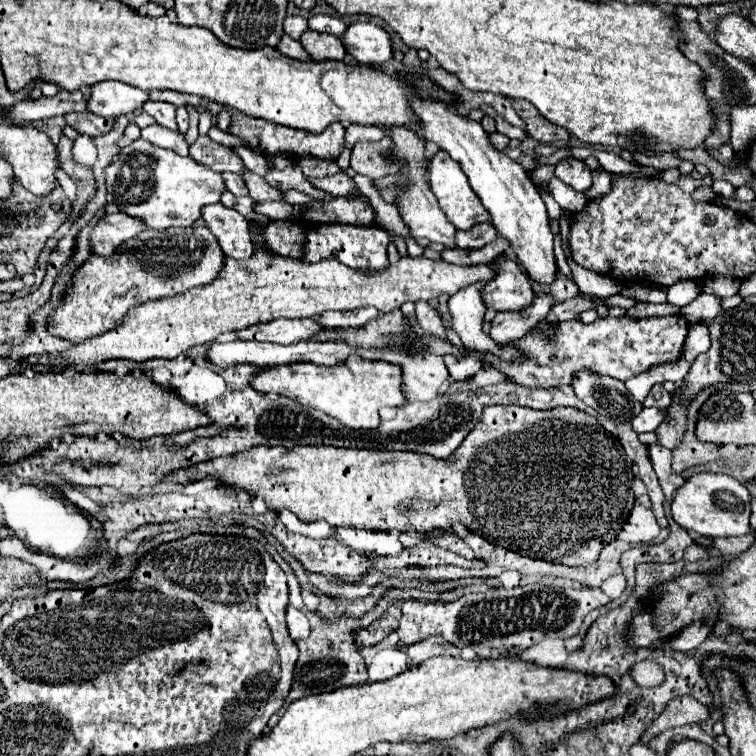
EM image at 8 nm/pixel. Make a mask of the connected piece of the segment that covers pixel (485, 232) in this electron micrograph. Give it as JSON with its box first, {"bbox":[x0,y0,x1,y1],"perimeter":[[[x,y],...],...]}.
{"bbox":[456,222,496,250],"perimeter":[[[482,222],[472,226],[470,230],[458,230],[456,232],[456,246],[464,250],[480,250],[496,240],[496,230],[490,222]]]}

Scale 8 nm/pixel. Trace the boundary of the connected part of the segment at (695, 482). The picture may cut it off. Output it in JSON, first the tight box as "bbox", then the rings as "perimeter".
{"bbox":[672,472,750,536],"perimeter":[[[702,472],[692,476],[676,490],[672,500],[672,518],[686,530],[694,530],[700,536],[744,536],[750,532],[750,492],[736,478],[726,474]]]}

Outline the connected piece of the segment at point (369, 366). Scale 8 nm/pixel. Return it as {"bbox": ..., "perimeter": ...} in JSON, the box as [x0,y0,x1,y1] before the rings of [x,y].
{"bbox":[252,356,406,430],"perimeter":[[[348,356],[336,366],[316,366],[300,362],[276,368],[262,368],[254,376],[252,388],[264,394],[274,392],[292,398],[304,406],[322,410],[352,430],[372,430],[380,422],[378,410],[382,406],[402,406],[406,402],[400,392],[400,374],[400,366],[364,360],[360,356]]]}

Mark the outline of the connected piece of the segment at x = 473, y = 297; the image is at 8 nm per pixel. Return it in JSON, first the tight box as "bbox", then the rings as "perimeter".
{"bbox":[448,282,520,362],"perimeter":[[[474,282],[470,286],[460,288],[448,300],[448,312],[452,316],[452,328],[462,338],[464,346],[472,352],[480,354],[494,354],[504,362],[520,360],[520,352],[514,346],[498,346],[488,334],[482,332],[480,320],[484,320],[484,304],[480,300],[482,282]]]}

